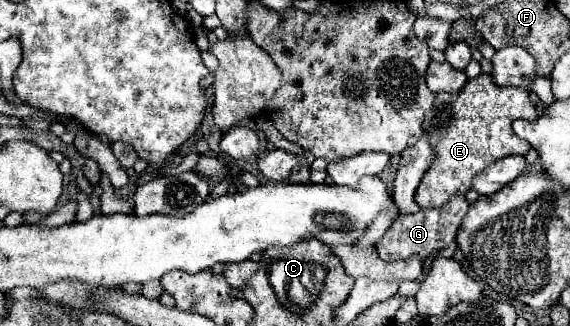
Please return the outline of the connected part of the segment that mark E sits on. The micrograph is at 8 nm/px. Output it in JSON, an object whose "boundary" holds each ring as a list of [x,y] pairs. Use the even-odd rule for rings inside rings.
{"boundary":[[[481,74],[469,80],[457,96],[443,92],[437,94],[437,102],[425,114],[423,122],[423,130],[429,134],[435,150],[435,160],[415,192],[415,202],[421,208],[439,208],[455,194],[465,196],[471,188],[473,176],[483,172],[495,160],[511,154],[525,156],[531,146],[525,140],[519,140],[511,128],[511,122],[517,118],[537,118],[529,92],[523,88],[499,88],[491,74]]]}

